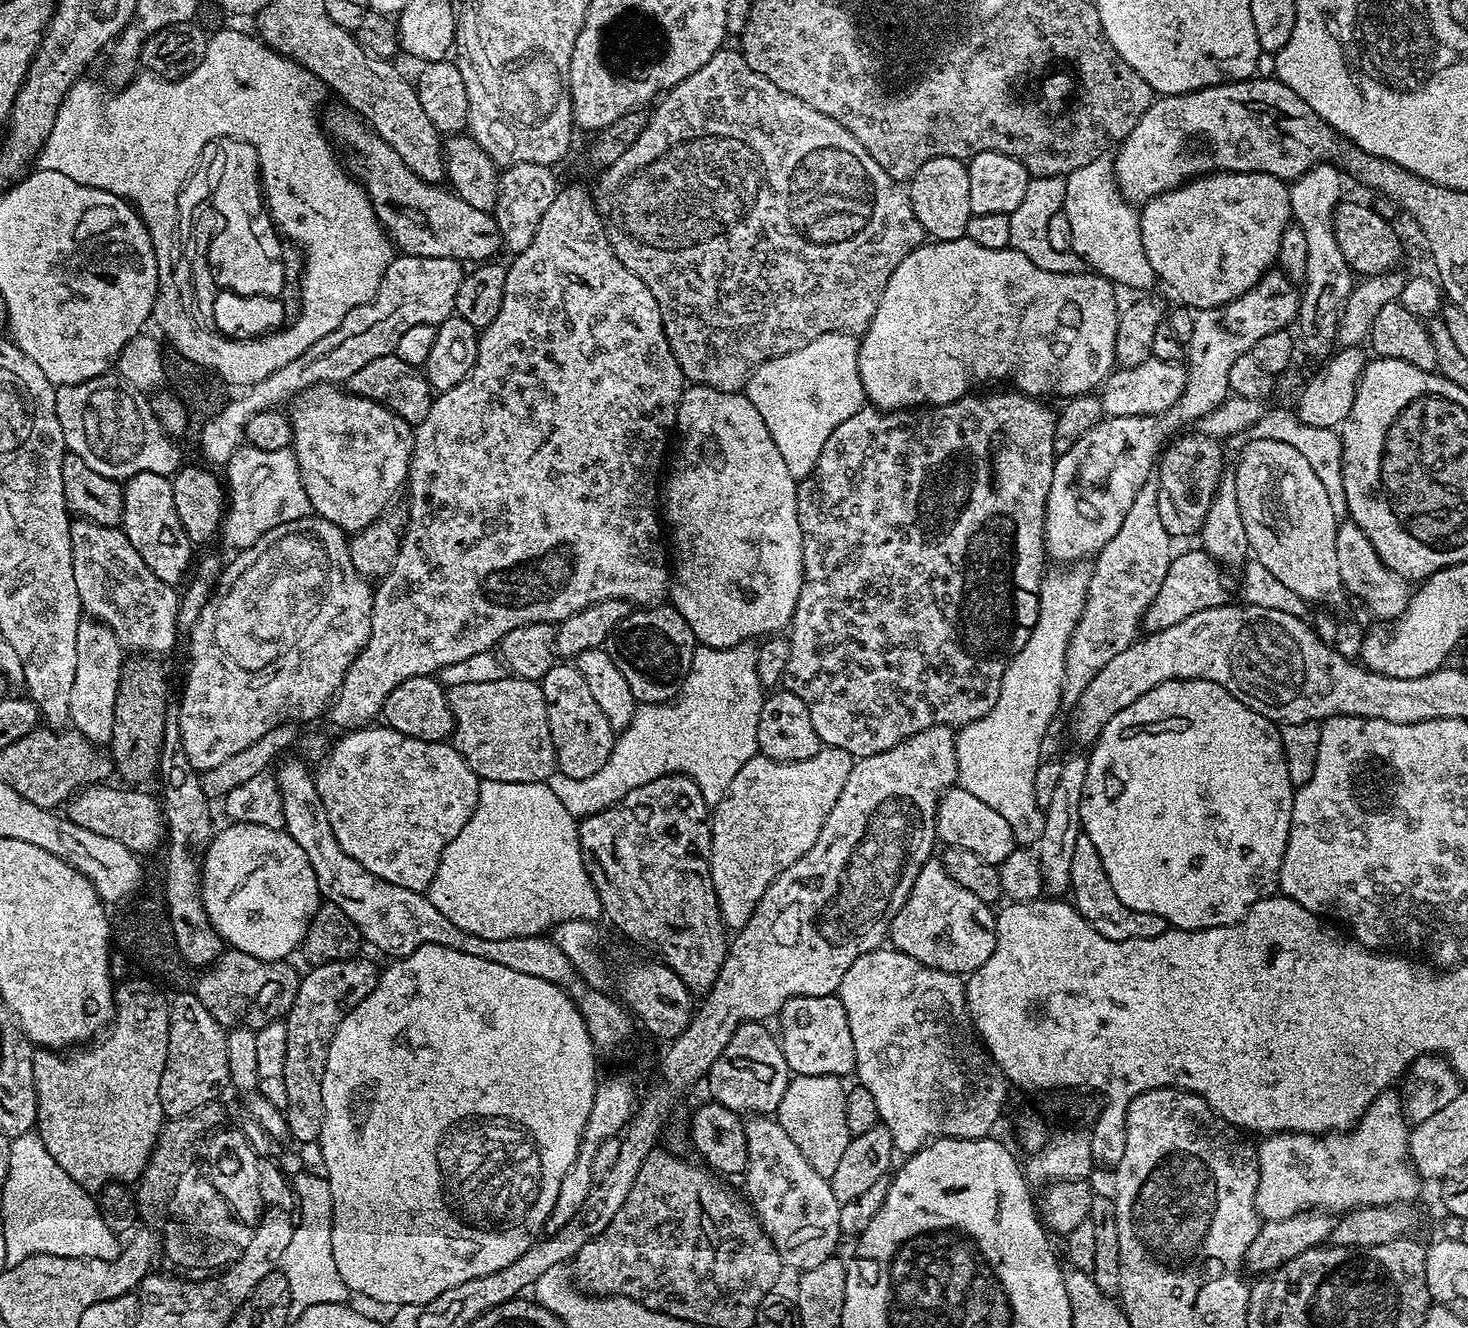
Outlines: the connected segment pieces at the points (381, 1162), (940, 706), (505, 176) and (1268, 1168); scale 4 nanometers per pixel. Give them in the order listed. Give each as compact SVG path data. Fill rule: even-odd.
M434 944L422 945L390 964L381 971L374 990L344 1015L330 1042L326 1070L322 1074L324 1121L318 1143L324 1164L322 1172L332 1195L334 1266L338 1266L338 1274L342 1274L349 1293L356 1295L357 1292L368 1300L399 1306L430 1302L453 1286L470 1282L470 1278L494 1274L494 1270L510 1266L514 1258L522 1258L522 1254L541 1239L544 1224L558 1199L562 1177L574 1166L582 1130L586 1130L586 1118L590 1118L590 1106L594 1106L598 1050L592 1044L576 1003L552 980L518 974L518 970L498 966L498 962L486 962L486 958L474 958L458 949Z
M1004 390L1004 391L1008 391L1008 392L988 392L988 393L986 393L986 394L985 394L985 396L976 396L976 395L977 395L977 394L969 394L969 395L967 395L967 396L963 396L963 397L962 397L962 398L958 398L958 399L957 399L957 400L955 400L955 401L954 401L954 402L950 402L950 403L949 403L949 404L938 404L938 405L935 405L935 406L917 406L917 407L915 407L915 408L901 408L901 409L899 409L899 410L881 410L881 409L879 409L879 408L877 408L877 407L875 407L875 406L865 406L865 407L863 407L863 408L860 408L860 409L859 409L859 410L858 410L858 414L854 414L854 415L853 415L853 416L851 416L851 418L844 418L844 421L843 421L843 422L842 422L842 426L838 426L838 430L834 430L834 434L830 434L830 438L826 438L826 446L822 446L822 454L818 454L818 462L817 462L817 463L816 463L816 465L815 465L815 466L814 466L814 470L813 470L813 471L812 471L812 472L811 472L811 474L810 474L810 475L809 475L809 476L806 476L806 477L803 477L803 479L801 479L801 480L800 480L800 481L799 481L799 484L798 484L798 487L797 487L797 489L796 489L796 509L797 509L797 510L798 510L798 526L802 526L802 550L803 550L803 551L804 551L804 581L803 581L803 582L802 582L802 590L801 590L801 591L800 591L800 593L799 593L799 594L798 594L798 606L797 606L797 607L796 607L796 612L795 612L795 613L794 613L794 614L793 614L793 616L792 616L792 622L791 622L791 625L790 625L790 639L791 639L791 642L792 642L792 649L791 649L791 650L790 650L790 662L786 662L786 670L785 670L785 671L784 671L784 679L783 679L783 681L782 681L782 684L783 684L783 687L784 687L784 688L785 688L785 689L787 689L787 691L789 691L789 692L793 692L793 693L794 693L794 694L798 694L798 698L802 698L802 702L806 702L806 710L810 710L810 722L814 722L814 730L818 730L818 738L819 738L819 739L820 739L820 743L821 743L821 745L824 745L824 746L827 746L827 747L829 747L829 748L837 748L837 749L838 749L838 750L846 750L846 751L847 751L847 752L849 752L849 754L850 754L850 755L852 755L852 756L853 756L853 757L854 757L854 758L859 758L859 757L861 757L861 756L873 756L873 755L874 755L874 754L878 754L878 753L879 753L879 752L881 752L881 751L882 751L882 750L890 750L890 749L891 749L891 748L893 748L893 747L894 747L894 746L898 746L898 742L902 742L902 741L903 741L903 740L905 740L905 739L906 739L906 738L910 738L910 737L911 737L911 736L913 736L913 735L914 735L914 734L918 734L918 733L919 733L919 732L921 732L921 731L922 731L922 730L926 730L926 729L927 729L927 728L929 728L929 727L930 727L930 726L938 726L938 725L939 725L939 724L947 724L947 725L949 725L949 726L963 726L963 725L966 725L966 724L969 724L969 723L970 723L970 722L974 722L974 721L975 721L975 720L977 720L977 719L978 719L978 718L982 718L982 717L983 717L983 716L985 716L985 715L986 715L986 714L990 714L990 710L991 710L991 708L993 708L993 707L994 707L994 702L998 702L998 694L999 694L999 693L1000 693L1000 691L1001 691L1001 690L1002 690L1002 678L1003 678L1003 677L1004 677L1004 675L1005 675L1005 674L1006 674L1006 666L1010 666L1010 662L1011 662L1011 661L1012 661L1012 660L1013 660L1013 659L1014 659L1014 658L1015 658L1015 657L1016 657L1016 655L1017 655L1017 654L1018 654L1018 650L1022 650L1022 646L1026 646L1026 638L1030 638L1030 634L1031 634L1031 633L1032 633L1032 631L1033 631L1033 630L1034 630L1034 626L1035 626L1035 625L1036 625L1036 623L1037 623L1037 622L1038 622L1038 618L1039 618L1039 617L1040 617L1040 582L1041 582L1041 580L1043 580L1043 579L1044 579L1044 577L1045 577L1045 575L1046 575L1046 567L1045 567L1045 568L1044 568L1044 560L1045 560L1045 561L1046 561L1046 549L1045 549L1045 546L1044 546L1044 523L1045 523L1045 522L1046 522L1046 514L1047 514L1047 513L1048 513L1048 511L1047 511L1047 510L1046 510L1046 498L1047 498L1047 497L1048 497L1048 495L1049 495L1049 494L1050 494L1050 482L1054 482L1054 466L1055 466L1055 465L1056 465L1056 457L1057 457L1057 455L1058 455L1058 453L1056 453L1056 451L1055 451L1055 450L1054 450L1054 430L1055 430L1055 429L1056 429L1056 412L1055 412L1055 411L1053 411L1053 409L1051 409L1051 410L1050 410L1050 409L1048 409L1048 408L1047 408L1047 406L1046 406L1046 405L1044 405L1044 404L1047 404L1047 403L1045 403L1045 401L1044 401L1044 400L1043 400L1043 399L1040 399L1040 398L1037 398L1037 397L1035 397L1035 396L1026 396L1026 395L1023 395L1023 394L1021 394L1021 393L1019 393L1019 392L1017 392L1017 391L1015 391L1015 390Z
M538 162L509 164L501 171L494 215L503 247L509 248L509 253L526 250L526 246L534 242L534 234L538 234L538 222L542 222L542 214L550 210L550 202L554 202L558 191L556 176L552 172L555 171L549 165Z
M1395 1091L1383 1092L1362 1114L1362 1118L1357 1122L1355 1128L1349 1128L1346 1132L1326 1132L1318 1136L1312 1136L1309 1132L1273 1132L1265 1135L1264 1140L1255 1149L1256 1161L1260 1167L1260 1178L1258 1180L1258 1190L1256 1191L1256 1212L1261 1221L1281 1220L1290 1218L1299 1212L1311 1212L1313 1210L1323 1210L1329 1214L1343 1214L1351 1212L1354 1208L1366 1208L1368 1206L1395 1206L1397 1204L1412 1204L1415 1196L1420 1192L1422 1177L1416 1172L1415 1167L1410 1163L1408 1155L1408 1137L1410 1135L1410 1121L1404 1114L1404 1100L1395 1096Z

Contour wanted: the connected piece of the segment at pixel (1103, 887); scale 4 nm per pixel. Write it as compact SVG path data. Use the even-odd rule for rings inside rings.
M1080 835L1078 843L1074 846L1074 859L1070 865L1070 900L1075 908L1082 914L1082 918L1102 938L1111 940L1137 940L1138 938L1154 938L1158 934L1169 931L1169 924L1158 914L1146 914L1142 910L1130 910L1114 894L1114 886L1110 886L1110 878L1106 878L1106 870L1102 866L1102 858L1098 858L1098 850L1094 850L1094 842L1090 838Z

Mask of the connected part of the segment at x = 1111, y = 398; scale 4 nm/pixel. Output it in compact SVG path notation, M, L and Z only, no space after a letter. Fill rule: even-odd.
M1153 358L1142 362L1142 366L1117 367L1108 375L1098 395L1105 417L1157 416L1174 406L1178 398L1182 398L1182 390L1186 390L1187 381L1188 370L1183 363Z

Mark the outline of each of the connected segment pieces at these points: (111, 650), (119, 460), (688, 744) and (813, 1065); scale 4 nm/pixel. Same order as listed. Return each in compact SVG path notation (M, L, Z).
M91 618L81 619L78 626L78 670L74 670L74 690L70 690L71 727L97 746L111 741L114 726L114 698L118 698L120 669L124 667L125 653L115 634Z
M119 374L95 376L81 384L66 384L56 388L56 413L58 426L62 426L62 438L67 451L74 453L90 470L106 474L106 478L126 482L138 474L158 474L171 477L180 471L180 448L175 439L167 436L154 418L151 399Z
M752 642L729 648L697 647L679 696L674 702L640 704L630 726L615 737L612 753L598 774L590 774L590 778L570 778L559 770L552 772L546 783L558 797L558 802L562 802L562 806L566 806L574 817L593 816L614 806L623 796L630 794L630 790L646 786L646 782L654 782L654 778L679 774L689 776L698 790L702 790L706 803L715 806L726 794L730 782L734 782L734 774L738 774L738 770L742 770L742 766L746 766L746 762L750 762L750 758L758 752L758 718L762 714L766 689L758 678L756 649L757 645Z
M839 995L831 996L799 996L790 998L781 1006L778 1013L780 1032L778 1039L780 1049L788 1063L789 1073L797 1076L839 1076L848 1078L856 1071L854 1058L854 1038L850 1038L850 1018L846 1014L846 1006L842 1006Z

